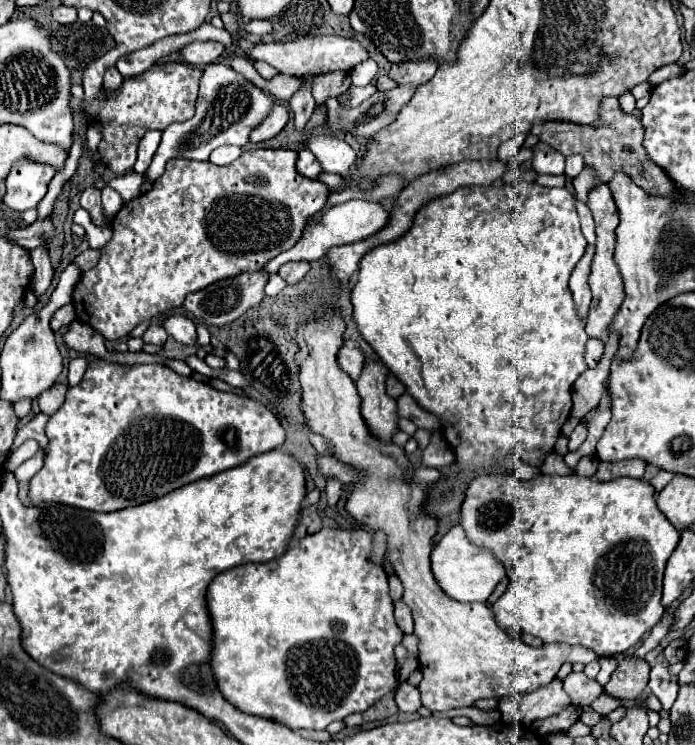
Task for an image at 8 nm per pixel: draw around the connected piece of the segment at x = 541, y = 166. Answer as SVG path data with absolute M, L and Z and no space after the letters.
M535 151L533 157L533 169L539 175L563 175L563 165L565 165L565 157L561 153L543 153L543 151Z

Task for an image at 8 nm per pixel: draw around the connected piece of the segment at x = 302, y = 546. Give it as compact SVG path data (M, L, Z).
M321 529L313 535L307 535L299 541L297 547L291 547L287 555L281 559L275 559L275 563L245 563L239 567L233 567L225 573L219 573L215 581L207 589L207 603L209 613L213 621L213 657L211 667L217 679L217 685L223 693L223 697L229 699L237 709L243 713L267 717L285 723L291 729L325 729L331 721L345 719L351 713L361 713L369 709L375 701L379 701L383 695L391 693L397 685L395 677L395 647L403 639L403 631L397 627L393 617L393 601L389 597L389 583L385 571L373 563L371 559L373 551L373 533L363 529Z

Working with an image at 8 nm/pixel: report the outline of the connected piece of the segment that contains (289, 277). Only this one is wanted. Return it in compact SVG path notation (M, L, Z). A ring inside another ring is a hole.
M289 261L279 267L279 275L287 281L287 285L293 285L293 283L299 283L309 269L311 269L311 263L307 261Z

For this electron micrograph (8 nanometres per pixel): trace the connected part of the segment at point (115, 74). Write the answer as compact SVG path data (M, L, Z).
M111 67L111 69L107 69L107 73L105 73L105 83L103 83L103 87L107 89L107 91L119 91L119 87L123 85L123 77L119 75L119 71L115 69L115 67Z

